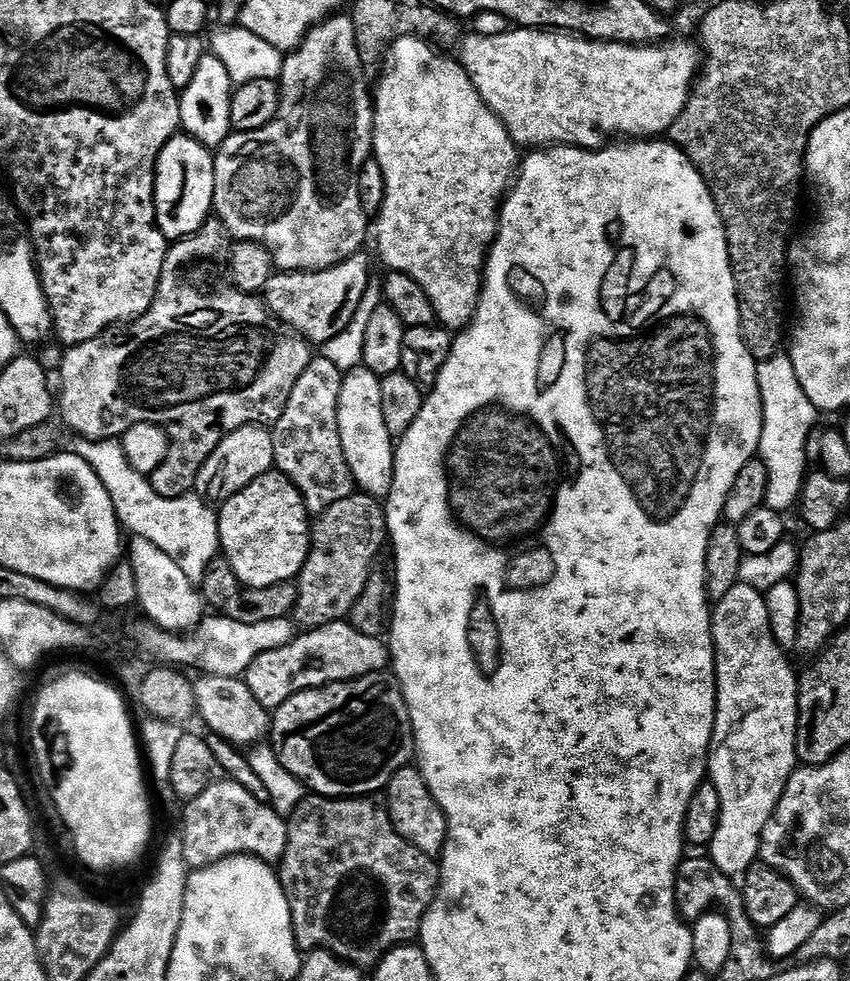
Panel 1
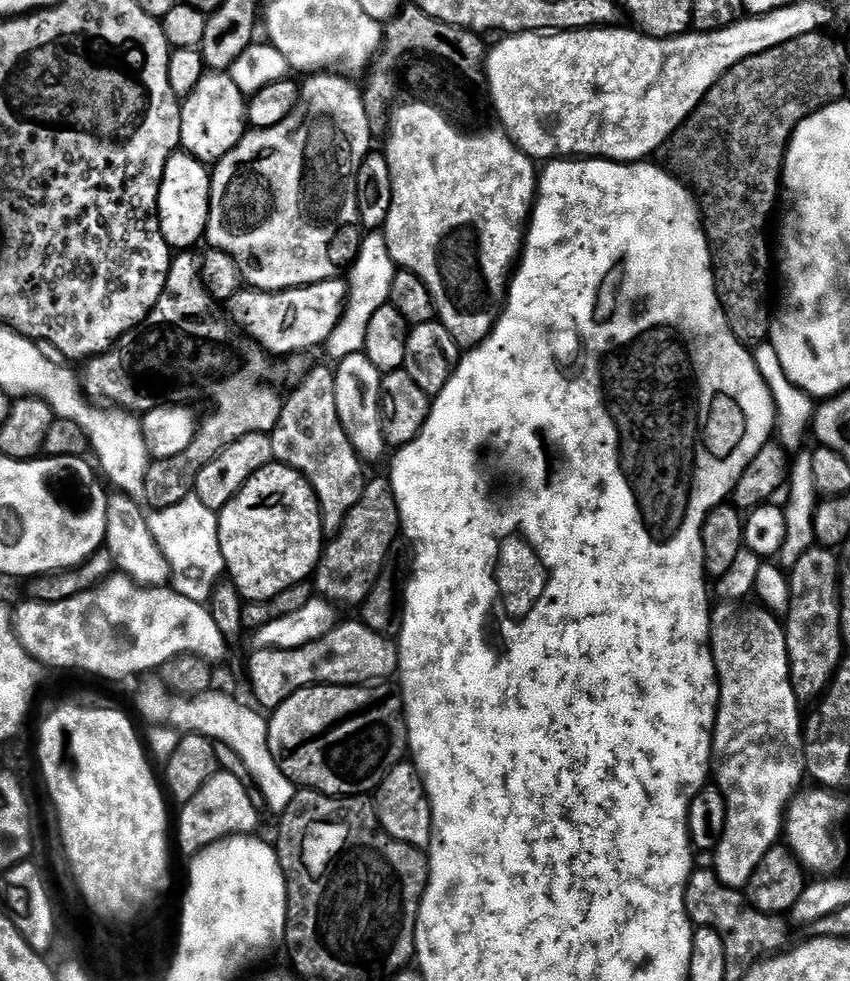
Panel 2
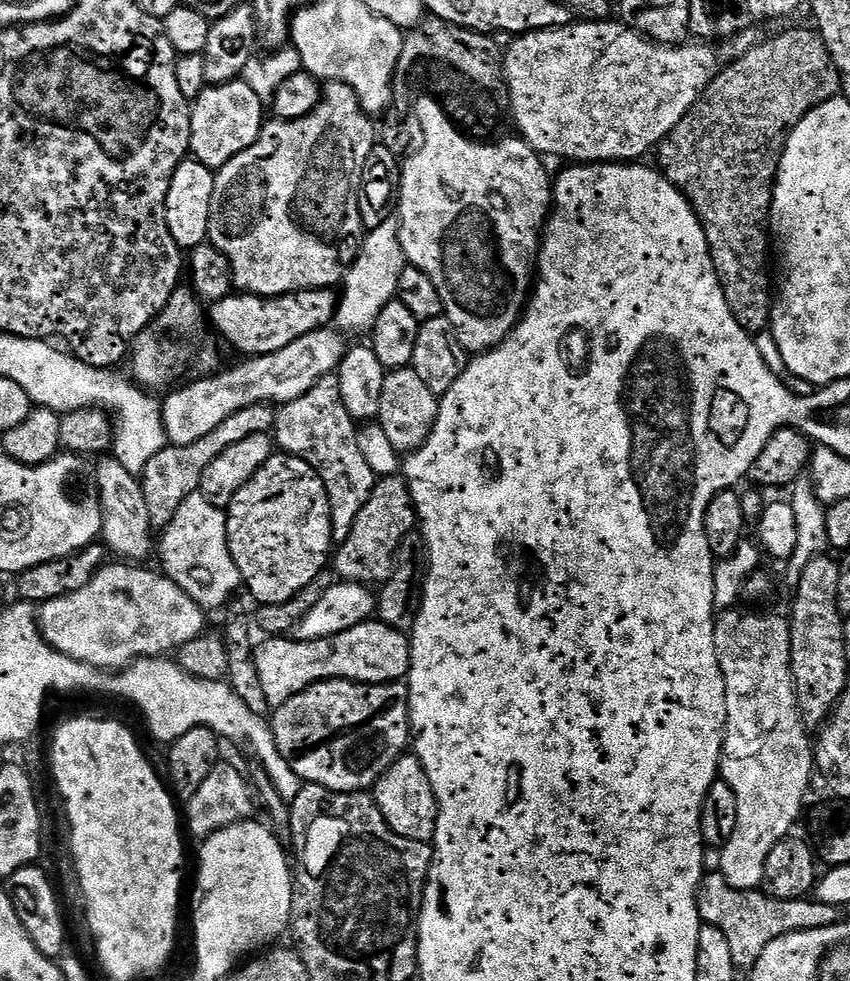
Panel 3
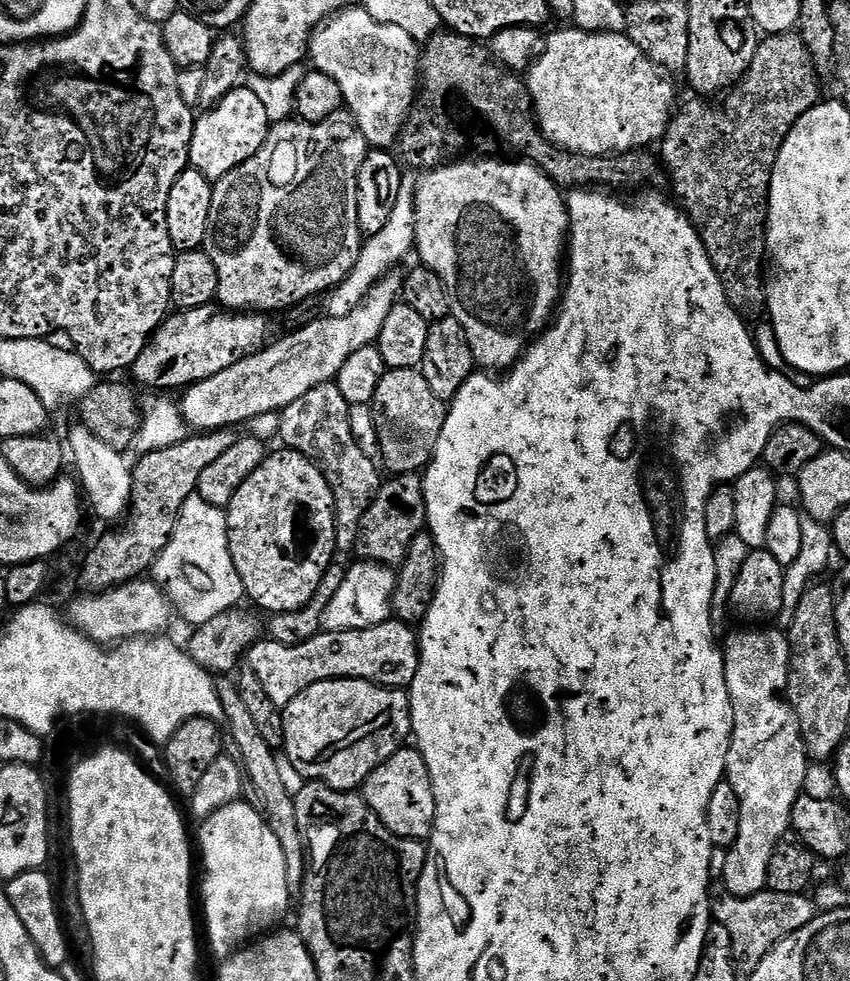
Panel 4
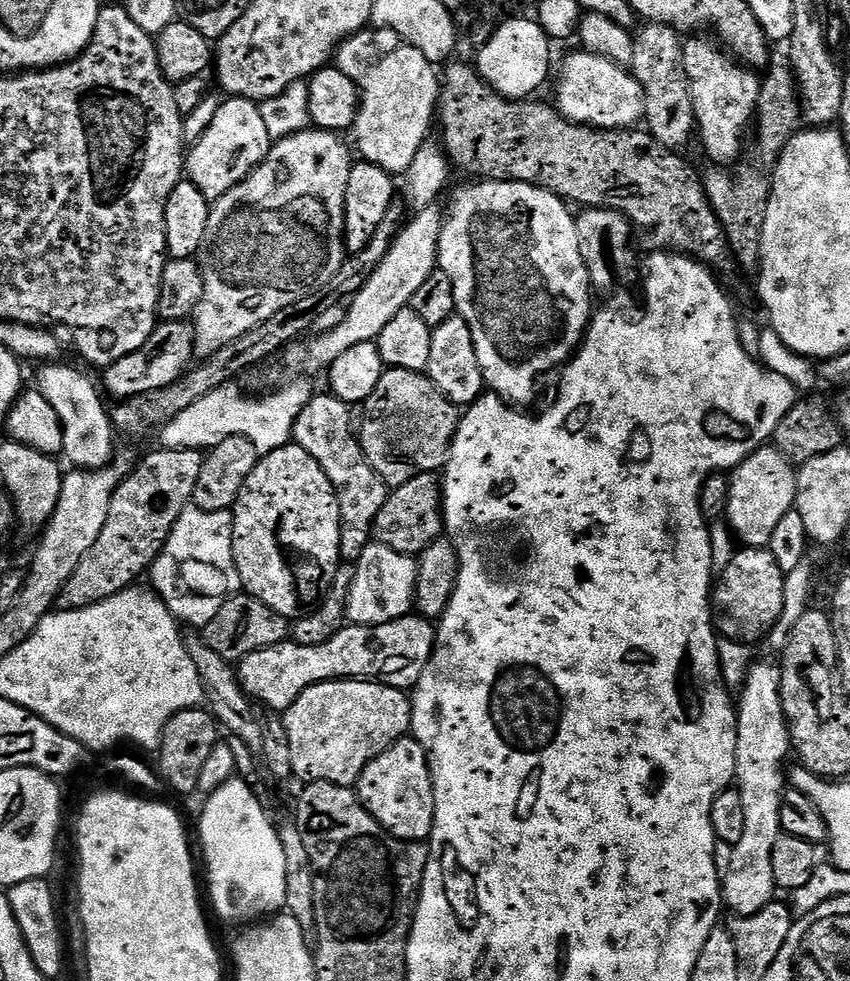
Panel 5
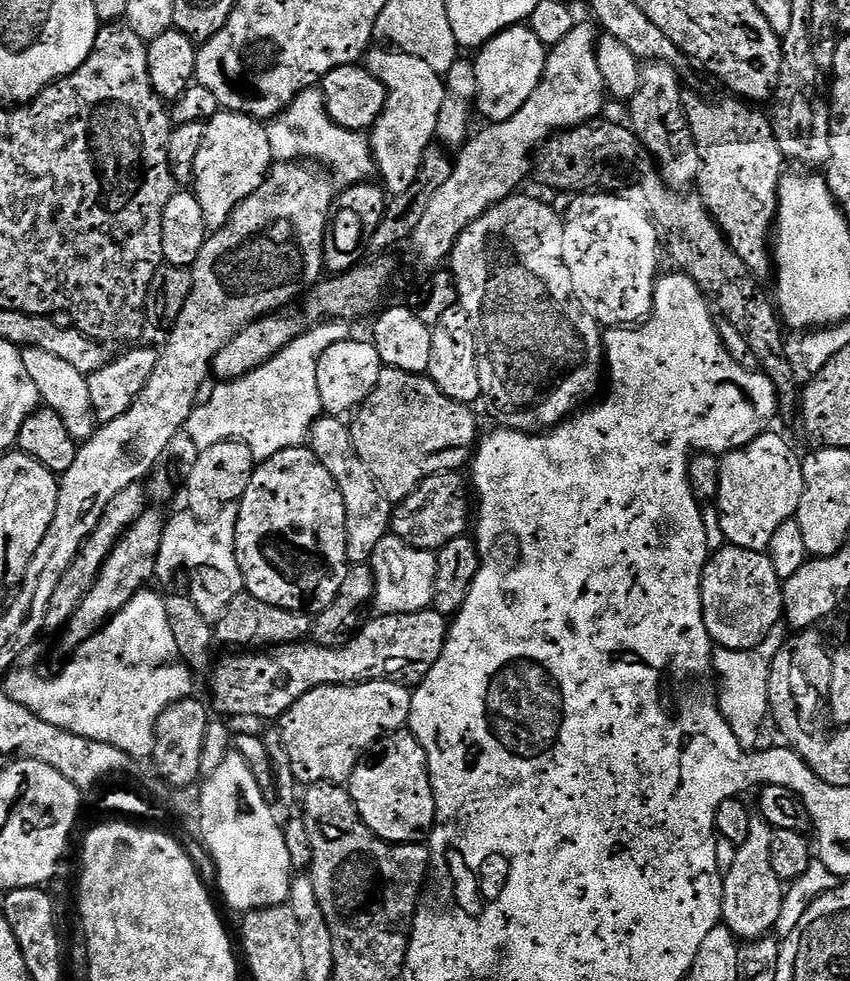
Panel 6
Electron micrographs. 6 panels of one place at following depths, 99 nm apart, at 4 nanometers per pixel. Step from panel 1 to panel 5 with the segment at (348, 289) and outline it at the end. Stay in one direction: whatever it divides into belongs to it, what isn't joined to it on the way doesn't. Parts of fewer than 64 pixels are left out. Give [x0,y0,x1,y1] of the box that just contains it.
[103,323,194,401]

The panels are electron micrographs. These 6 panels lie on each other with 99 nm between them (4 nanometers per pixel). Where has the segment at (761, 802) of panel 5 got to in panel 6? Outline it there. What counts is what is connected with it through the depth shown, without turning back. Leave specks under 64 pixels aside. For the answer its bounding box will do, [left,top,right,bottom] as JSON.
[723,818,785,942]

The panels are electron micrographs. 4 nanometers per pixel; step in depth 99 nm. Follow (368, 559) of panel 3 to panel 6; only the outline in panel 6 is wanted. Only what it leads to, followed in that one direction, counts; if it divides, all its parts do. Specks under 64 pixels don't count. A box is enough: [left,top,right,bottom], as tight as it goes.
[391,471,470,553]

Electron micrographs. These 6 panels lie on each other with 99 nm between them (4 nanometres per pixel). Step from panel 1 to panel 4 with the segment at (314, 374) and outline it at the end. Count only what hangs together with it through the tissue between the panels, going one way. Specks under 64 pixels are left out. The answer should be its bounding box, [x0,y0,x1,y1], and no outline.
[279,382,382,554]

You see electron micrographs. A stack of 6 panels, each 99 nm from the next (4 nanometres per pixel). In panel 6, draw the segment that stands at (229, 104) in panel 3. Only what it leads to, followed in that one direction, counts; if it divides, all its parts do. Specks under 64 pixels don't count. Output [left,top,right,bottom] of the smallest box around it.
[193,111,273,230]

